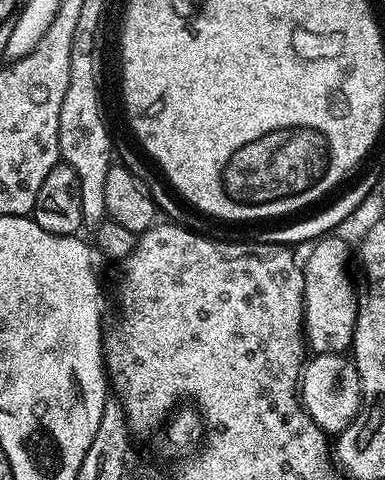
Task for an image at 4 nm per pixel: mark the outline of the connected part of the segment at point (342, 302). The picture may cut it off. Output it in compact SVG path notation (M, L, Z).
M325 236L311 247L308 259L303 259L304 272L304 340L313 355L344 354L352 345L356 327L356 308L358 305L358 286L348 275L348 246L337 236Z

